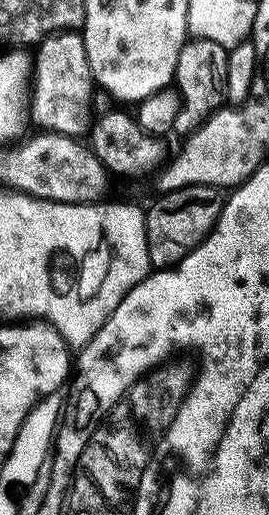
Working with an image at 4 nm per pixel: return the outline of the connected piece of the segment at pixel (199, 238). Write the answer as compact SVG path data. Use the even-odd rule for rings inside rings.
M192 185L184 189L167 191L157 196L155 201L146 211L146 236L148 237L148 257L150 266L154 269L165 269L167 267L176 267L178 262L188 253L192 253L197 247L210 236L210 230L216 225L216 221L222 212L224 202L223 188L213 187L212 185Z

